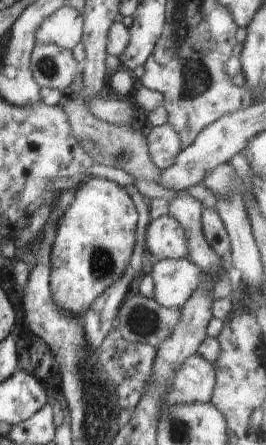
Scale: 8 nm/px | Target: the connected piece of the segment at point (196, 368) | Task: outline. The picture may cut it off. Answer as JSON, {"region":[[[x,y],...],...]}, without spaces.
{"region":[[[197,353],[184,360],[182,366],[176,368],[174,382],[168,386],[166,396],[162,398],[162,406],[174,404],[192,404],[192,402],[211,402],[216,384],[216,370]]]}

